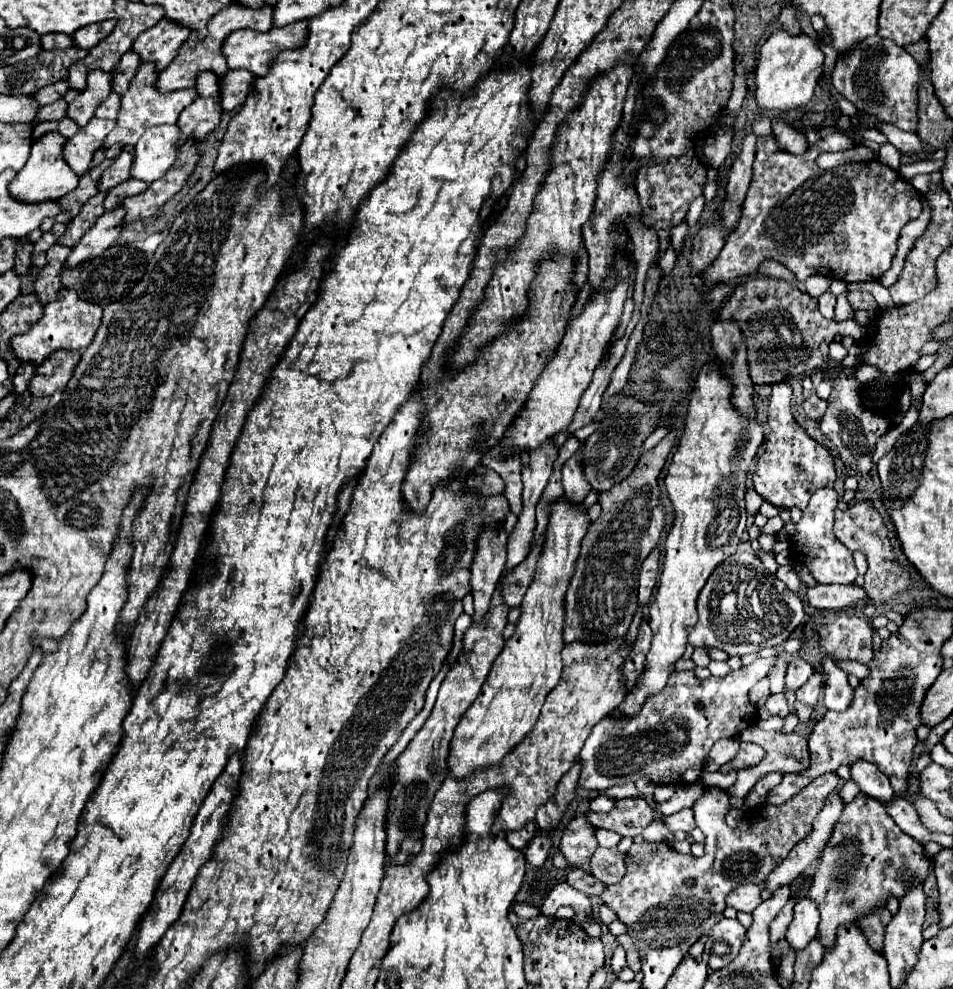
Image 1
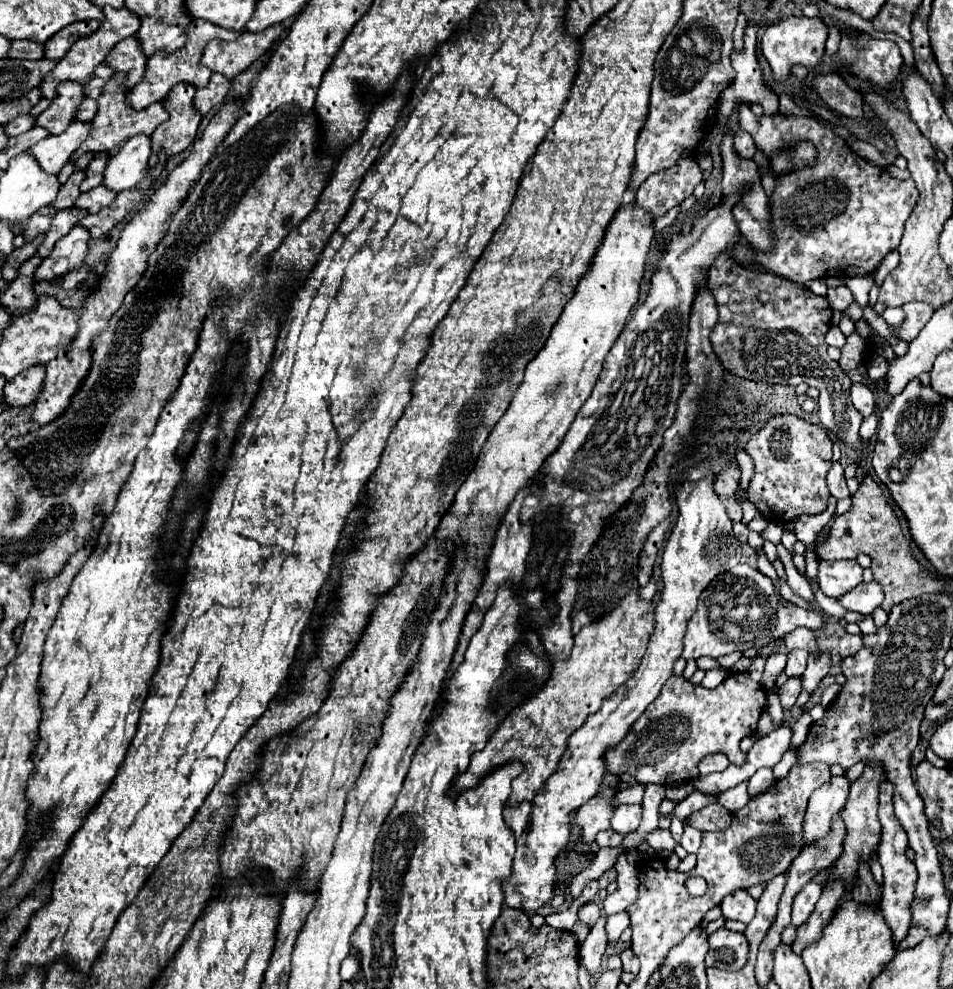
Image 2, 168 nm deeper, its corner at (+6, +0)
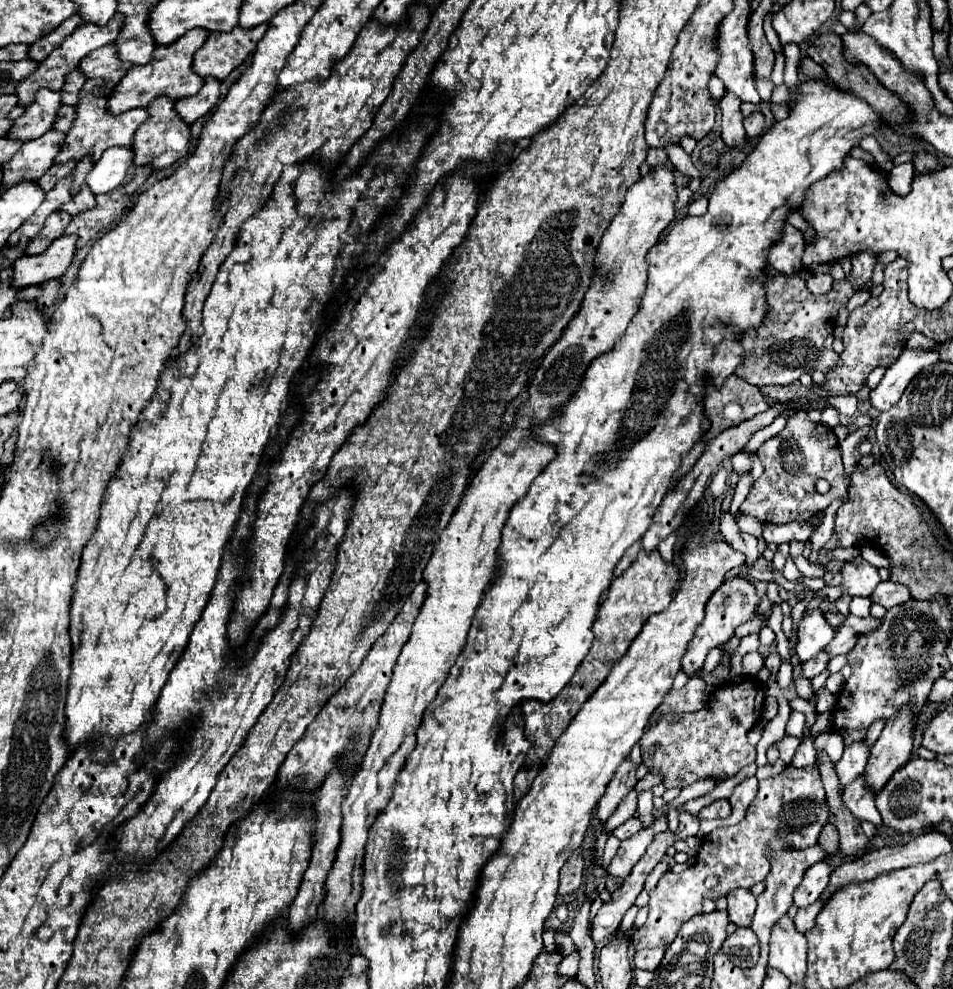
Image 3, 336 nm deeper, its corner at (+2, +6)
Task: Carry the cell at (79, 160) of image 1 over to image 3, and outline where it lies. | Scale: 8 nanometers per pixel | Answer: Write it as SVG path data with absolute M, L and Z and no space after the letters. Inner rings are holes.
M52 129L38 139L22 143L18 153L6 165L2 165L2 187L6 189L22 179L40 179L54 165L54 159L62 149L64 139L66 133Z

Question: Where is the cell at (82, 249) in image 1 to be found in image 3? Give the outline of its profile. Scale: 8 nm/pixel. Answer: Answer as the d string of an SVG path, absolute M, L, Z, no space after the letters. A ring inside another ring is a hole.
M62 235L42 255L18 257L14 261L12 283L18 287L26 287L26 285L44 283L48 279L60 279L74 259L78 243L76 239L78 237L74 235Z

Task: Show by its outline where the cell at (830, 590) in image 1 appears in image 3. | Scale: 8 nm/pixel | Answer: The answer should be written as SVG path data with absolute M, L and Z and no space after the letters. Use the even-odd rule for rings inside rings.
M892 581L878 583L878 589L874 589L874 593L870 595L872 603L880 603L886 609L900 605L900 603L906 603L908 599L910 599L910 591L904 585L892 583Z

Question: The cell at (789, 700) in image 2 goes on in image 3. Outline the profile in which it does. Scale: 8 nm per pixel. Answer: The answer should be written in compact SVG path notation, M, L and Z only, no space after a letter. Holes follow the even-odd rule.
M820 651L814 659L810 659L810 661L802 663L802 677L812 679L812 677L820 675L820 673L826 669L826 665L828 665L828 657L826 657L826 653L824 653L824 651Z

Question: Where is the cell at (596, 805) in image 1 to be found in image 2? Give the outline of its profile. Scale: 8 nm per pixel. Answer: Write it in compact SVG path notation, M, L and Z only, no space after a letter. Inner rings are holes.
M632 785L624 791L618 791L616 795L616 803L642 803L642 795L644 795L644 785Z

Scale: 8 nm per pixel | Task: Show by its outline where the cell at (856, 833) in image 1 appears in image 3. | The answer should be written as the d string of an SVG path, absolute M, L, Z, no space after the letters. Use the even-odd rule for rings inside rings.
M902 707L894 717L886 721L880 739L870 749L864 781L872 793L878 793L892 777L892 773L910 761L914 739L910 719L912 711Z

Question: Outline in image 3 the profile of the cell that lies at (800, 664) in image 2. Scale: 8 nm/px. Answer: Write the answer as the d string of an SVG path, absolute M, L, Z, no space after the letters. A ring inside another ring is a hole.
M820 609L806 613L798 627L798 643L794 647L796 657L806 663L818 655L834 637L834 629L824 621Z

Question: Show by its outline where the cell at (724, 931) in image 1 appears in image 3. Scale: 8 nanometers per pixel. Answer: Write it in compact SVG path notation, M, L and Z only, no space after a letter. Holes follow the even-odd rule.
M738 927L722 943L722 951L738 967L752 967L758 961L758 939L748 927Z

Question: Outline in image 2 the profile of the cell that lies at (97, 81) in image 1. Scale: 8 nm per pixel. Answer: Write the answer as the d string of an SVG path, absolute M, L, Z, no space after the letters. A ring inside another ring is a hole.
M60 83L56 93L50 107L34 119L34 127L44 127L50 135L58 135L70 125L74 111L84 99L84 89L78 83Z

